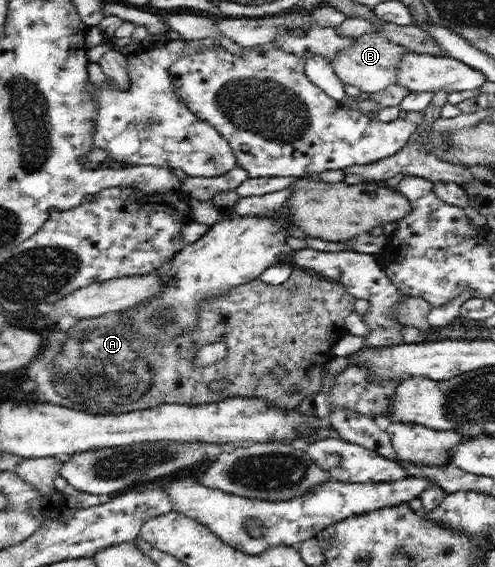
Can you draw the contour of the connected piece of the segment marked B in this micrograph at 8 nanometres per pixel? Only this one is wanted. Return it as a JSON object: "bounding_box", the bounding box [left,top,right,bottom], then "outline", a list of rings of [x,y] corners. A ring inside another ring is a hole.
{"bounding_box":[330,30,412,94],"outline":[[[372,30],[347,42],[341,50],[337,50],[337,54],[331,56],[330,62],[343,84],[351,84],[351,86],[357,86],[361,92],[373,94],[398,84],[400,68],[412,54],[409,47],[393,42]]]}

